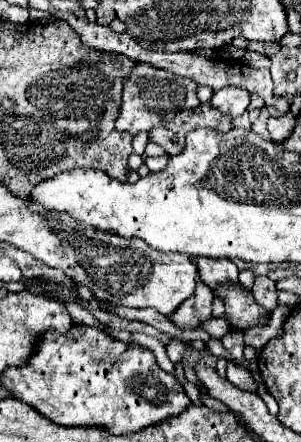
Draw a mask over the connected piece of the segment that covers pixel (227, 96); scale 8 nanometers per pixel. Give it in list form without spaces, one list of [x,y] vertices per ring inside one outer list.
[[[226,86],[226,88],[216,90],[208,104],[212,108],[220,110],[224,116],[230,116],[234,120],[246,112],[246,108],[250,104],[250,94],[248,94],[248,90],[242,90],[236,86]]]

